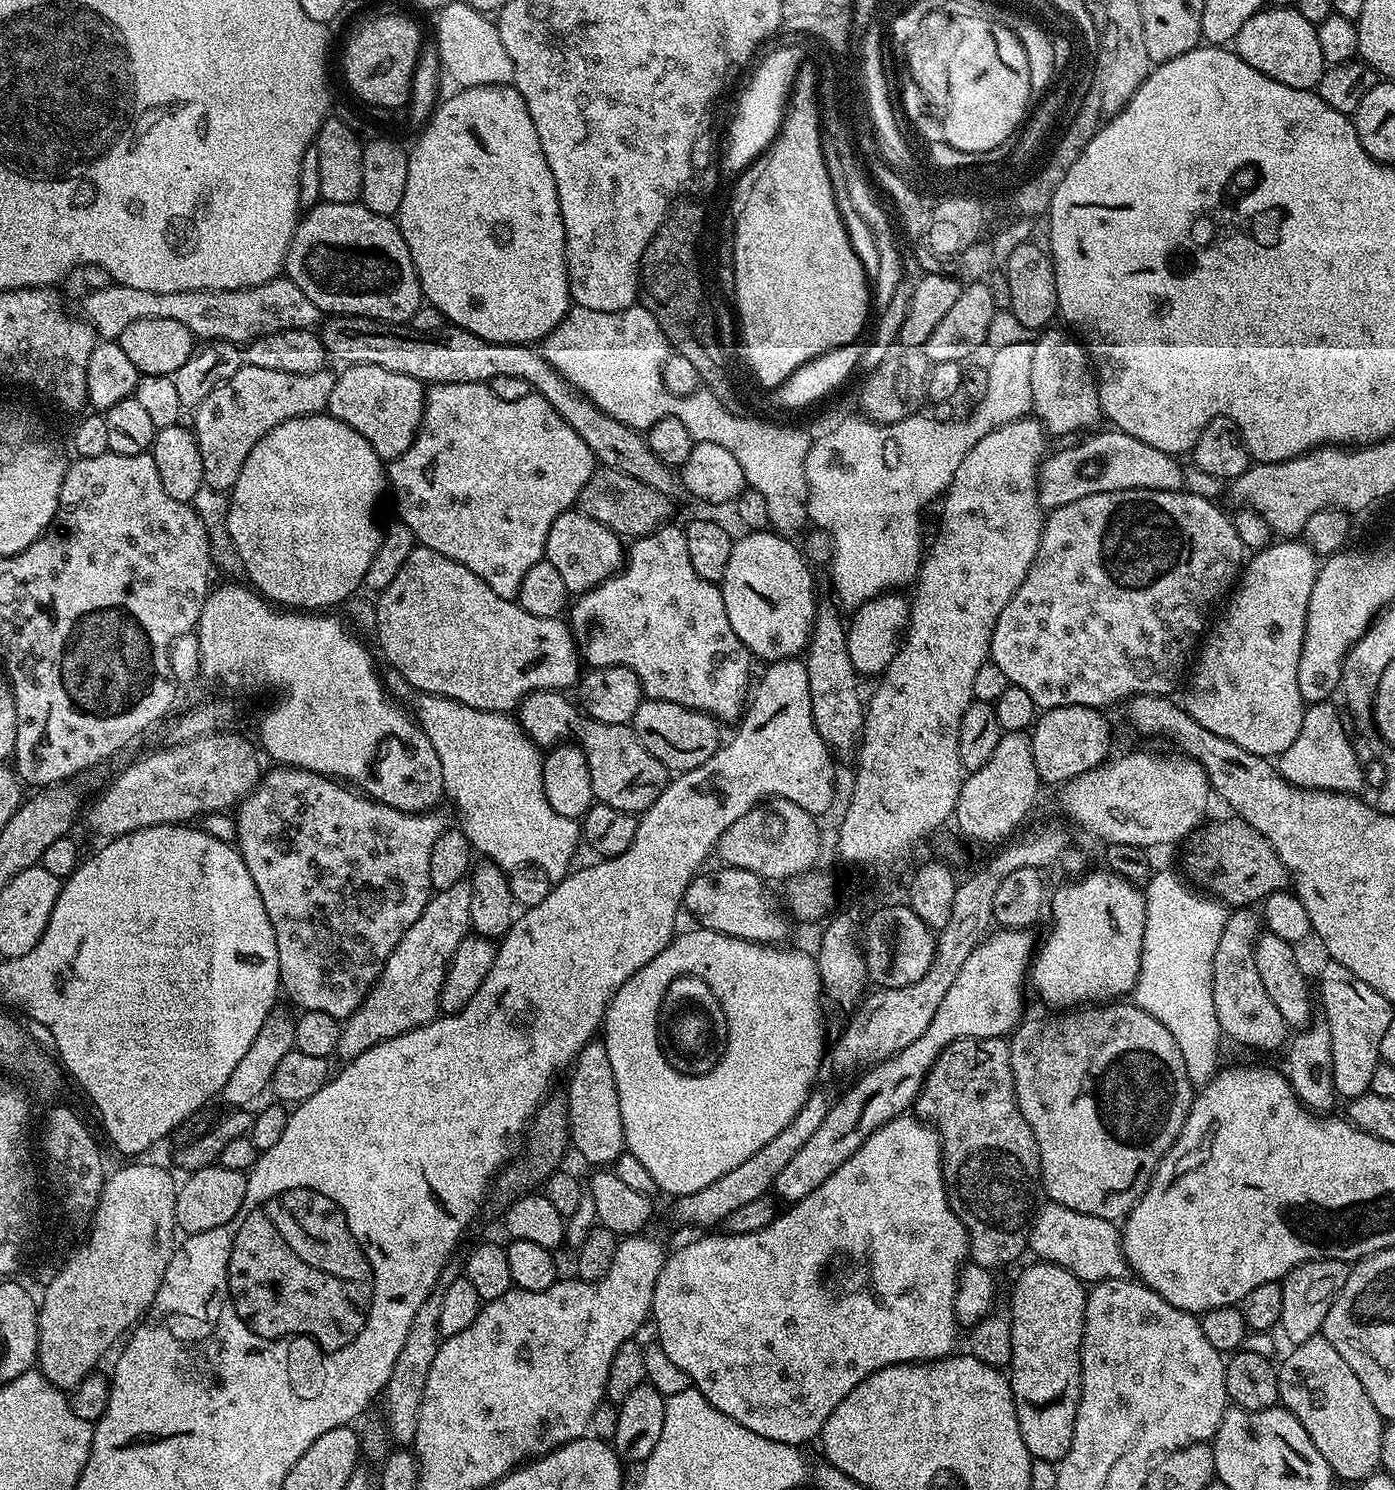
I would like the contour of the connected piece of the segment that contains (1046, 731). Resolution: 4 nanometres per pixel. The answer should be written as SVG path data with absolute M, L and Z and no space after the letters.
M1062 706L1049 708L1037 715L1030 729L1034 766L1045 785L1063 786L1069 780L1087 772L1093 772L1109 759L1108 747L1112 744L1112 732L1108 729L1105 713L1086 706Z

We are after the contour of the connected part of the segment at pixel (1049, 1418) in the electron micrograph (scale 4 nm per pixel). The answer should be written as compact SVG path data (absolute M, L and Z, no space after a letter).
M1032 1262L1012 1288L1012 1363L1010 1383L1012 1397L1018 1414L1018 1430L1022 1430L1022 1442L1033 1460L1059 1462L1070 1450L1074 1438L1076 1404L1080 1400L1080 1344L1084 1340L1084 1311L1086 1310L1085 1285L1057 1264Z

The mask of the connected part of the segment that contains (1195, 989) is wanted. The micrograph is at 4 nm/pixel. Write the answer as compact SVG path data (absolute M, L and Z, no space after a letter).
M1172 872L1151 873L1143 889L1146 902L1146 930L1142 938L1142 958L1134 989L1134 1002L1142 1010L1146 1010L1146 1014L1158 1018L1158 1022L1162 1022L1166 1030L1170 1030L1174 1042L1178 1042L1178 1050L1182 1050L1186 1074L1190 1074L1193 1085L1203 1086L1216 1075L1221 1063L1219 1060L1222 1033L1218 1026L1218 1014L1214 1014L1212 959L1214 950L1218 950L1218 938L1222 938L1222 930L1228 921L1229 909L1211 895L1201 894L1193 888L1187 888Z

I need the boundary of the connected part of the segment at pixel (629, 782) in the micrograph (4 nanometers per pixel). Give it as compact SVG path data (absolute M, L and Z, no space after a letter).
M589 719L580 728L579 747L584 749L586 762L590 766L590 782L593 797L606 806L643 814L660 797L668 781L668 767L637 738L635 730L626 724L601 724Z

